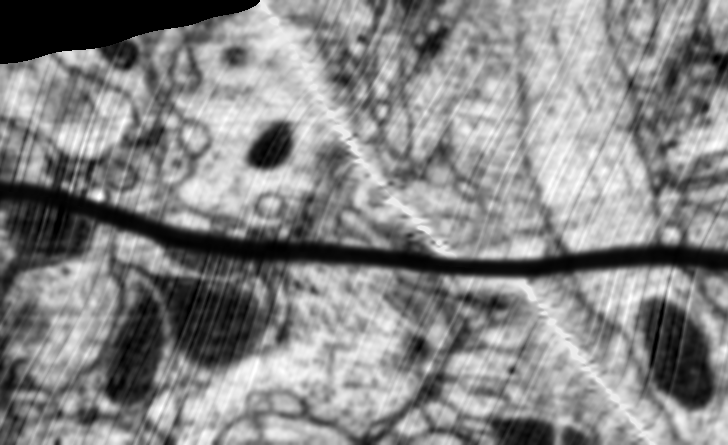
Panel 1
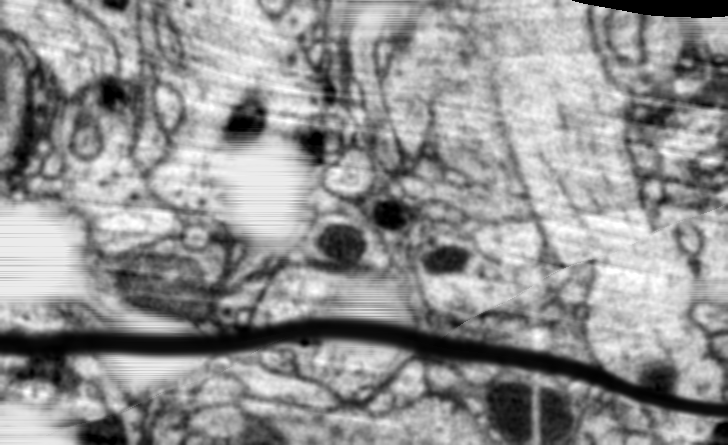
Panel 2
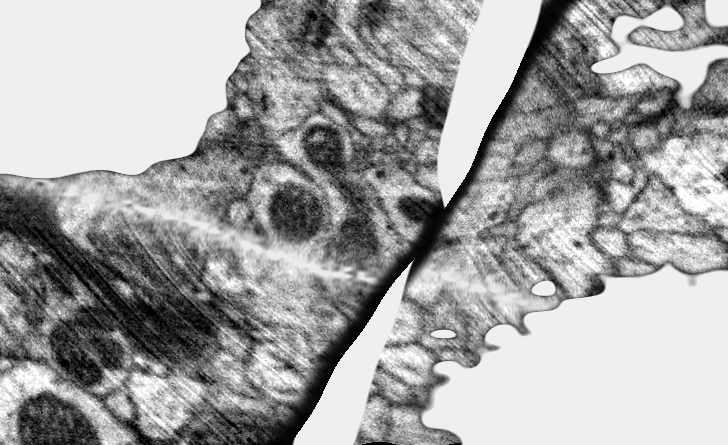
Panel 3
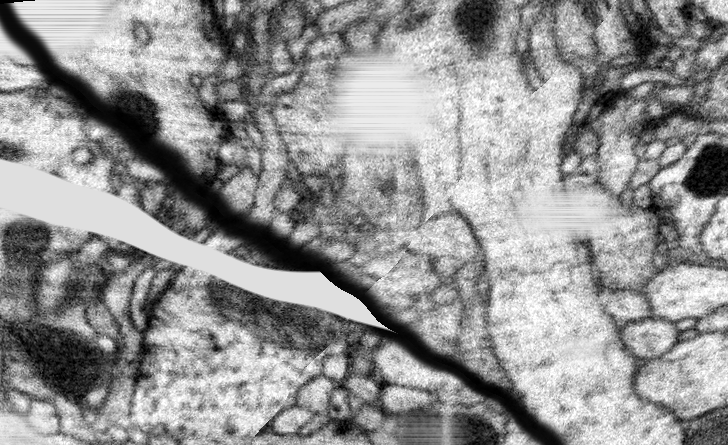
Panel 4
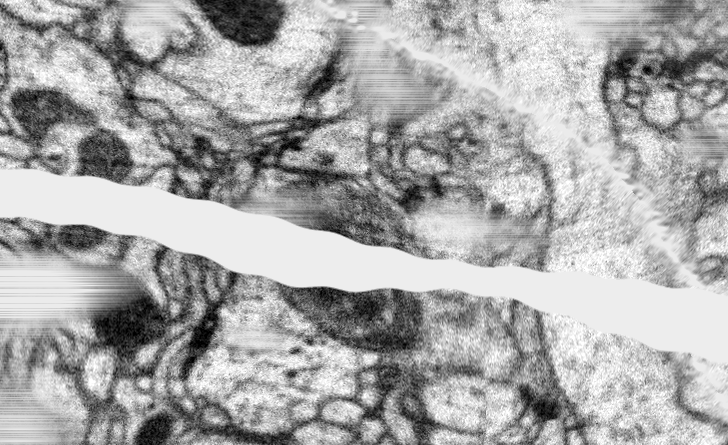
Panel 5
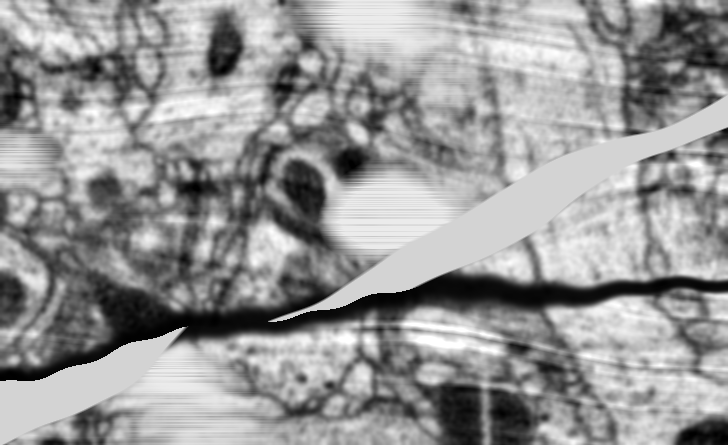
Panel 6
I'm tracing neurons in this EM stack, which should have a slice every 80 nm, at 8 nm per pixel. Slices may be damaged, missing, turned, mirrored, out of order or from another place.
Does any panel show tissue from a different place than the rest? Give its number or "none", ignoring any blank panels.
none

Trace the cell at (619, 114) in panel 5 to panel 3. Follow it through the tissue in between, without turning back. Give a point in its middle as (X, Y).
(658, 210)

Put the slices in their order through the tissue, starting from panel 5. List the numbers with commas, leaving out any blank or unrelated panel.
5, 4, 6, 2, 1, 3

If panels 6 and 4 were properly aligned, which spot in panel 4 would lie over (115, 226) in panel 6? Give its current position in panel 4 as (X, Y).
(31, 268)

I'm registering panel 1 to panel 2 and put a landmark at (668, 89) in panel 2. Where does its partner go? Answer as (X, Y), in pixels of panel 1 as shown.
(684, 82)

